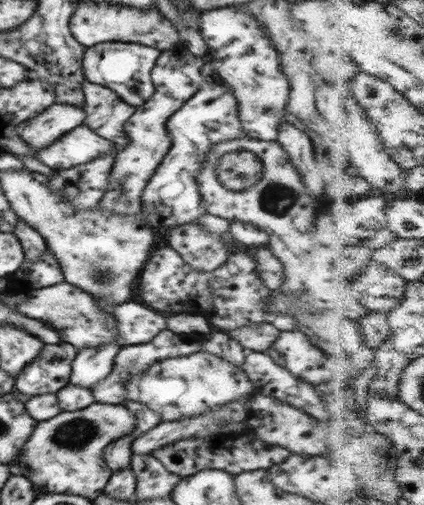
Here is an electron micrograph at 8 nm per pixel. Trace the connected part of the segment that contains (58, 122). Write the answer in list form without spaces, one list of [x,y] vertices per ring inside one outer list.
[[[55,103],[47,109],[29,122],[19,123],[17,127],[19,138],[31,147],[32,156],[37,156],[39,149],[51,145],[86,120],[84,107],[77,105]]]

